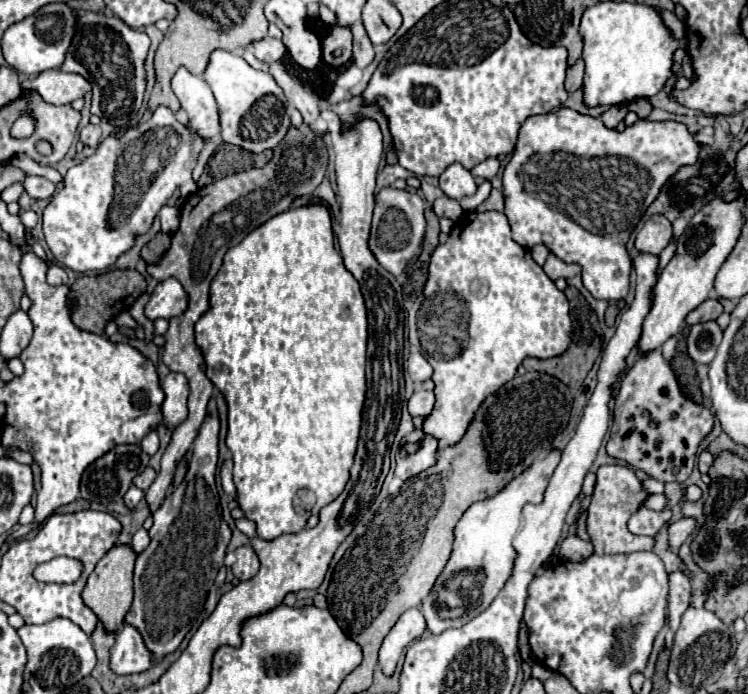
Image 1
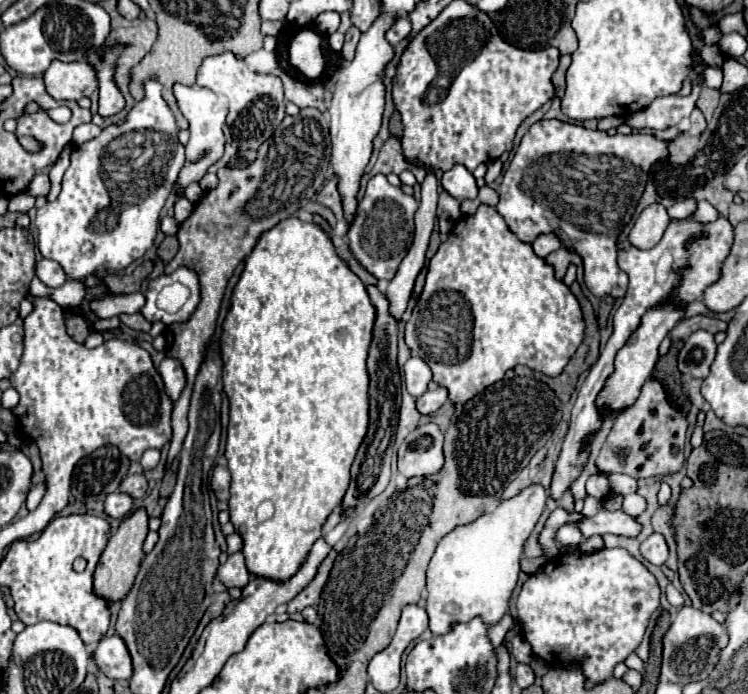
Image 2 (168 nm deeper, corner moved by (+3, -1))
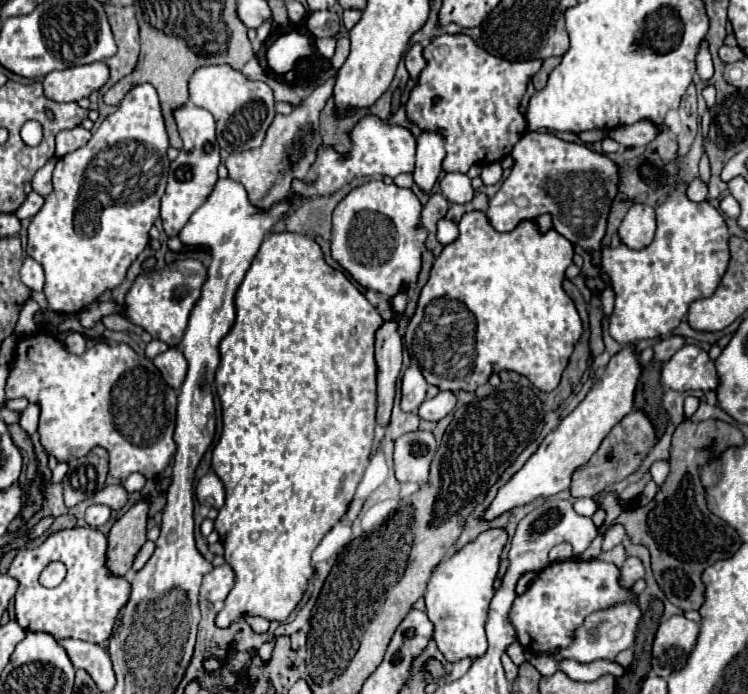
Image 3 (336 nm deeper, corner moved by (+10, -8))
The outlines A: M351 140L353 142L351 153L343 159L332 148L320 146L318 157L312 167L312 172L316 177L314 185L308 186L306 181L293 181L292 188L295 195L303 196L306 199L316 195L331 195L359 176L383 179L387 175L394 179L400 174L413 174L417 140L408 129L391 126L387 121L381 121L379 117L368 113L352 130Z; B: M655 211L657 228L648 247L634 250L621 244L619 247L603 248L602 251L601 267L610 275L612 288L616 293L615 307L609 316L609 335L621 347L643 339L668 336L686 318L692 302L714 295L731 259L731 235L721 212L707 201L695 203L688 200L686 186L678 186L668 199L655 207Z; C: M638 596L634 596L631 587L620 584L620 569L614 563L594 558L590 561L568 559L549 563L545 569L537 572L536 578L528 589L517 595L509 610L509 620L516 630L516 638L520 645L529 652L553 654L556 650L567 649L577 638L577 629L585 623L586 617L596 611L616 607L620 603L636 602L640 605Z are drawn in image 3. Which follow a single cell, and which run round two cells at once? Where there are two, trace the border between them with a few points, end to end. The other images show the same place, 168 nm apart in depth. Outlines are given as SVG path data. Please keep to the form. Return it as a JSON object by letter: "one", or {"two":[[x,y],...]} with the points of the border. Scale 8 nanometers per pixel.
{"A":"one","B":"one","C":"one"}

